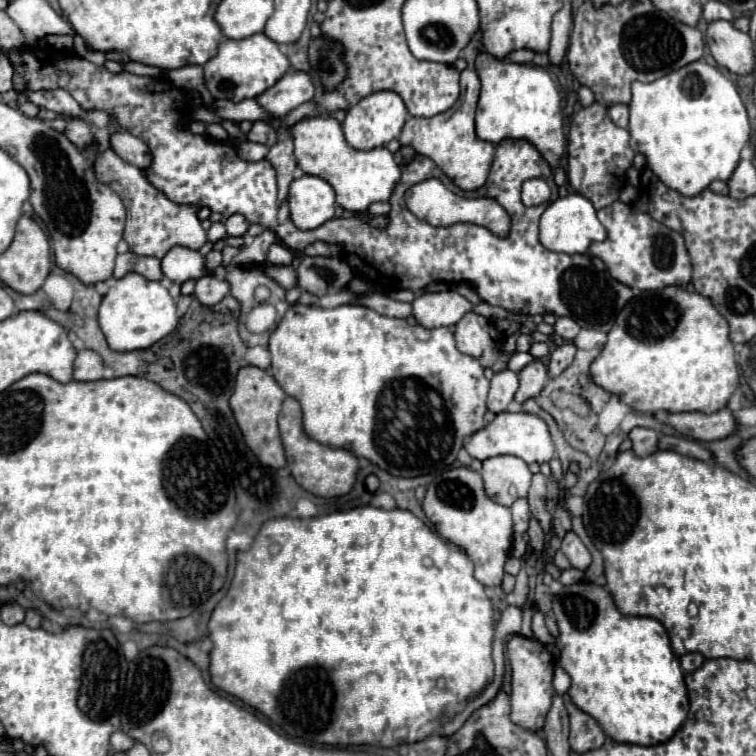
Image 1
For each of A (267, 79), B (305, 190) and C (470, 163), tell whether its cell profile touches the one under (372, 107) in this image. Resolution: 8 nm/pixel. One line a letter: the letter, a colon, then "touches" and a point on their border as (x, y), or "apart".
A: apart
B: apart
C: touches (403, 126)

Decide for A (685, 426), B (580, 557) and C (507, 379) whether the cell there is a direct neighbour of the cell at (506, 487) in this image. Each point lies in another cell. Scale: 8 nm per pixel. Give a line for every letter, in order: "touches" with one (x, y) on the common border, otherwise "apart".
A: apart
B: apart
C: apart

